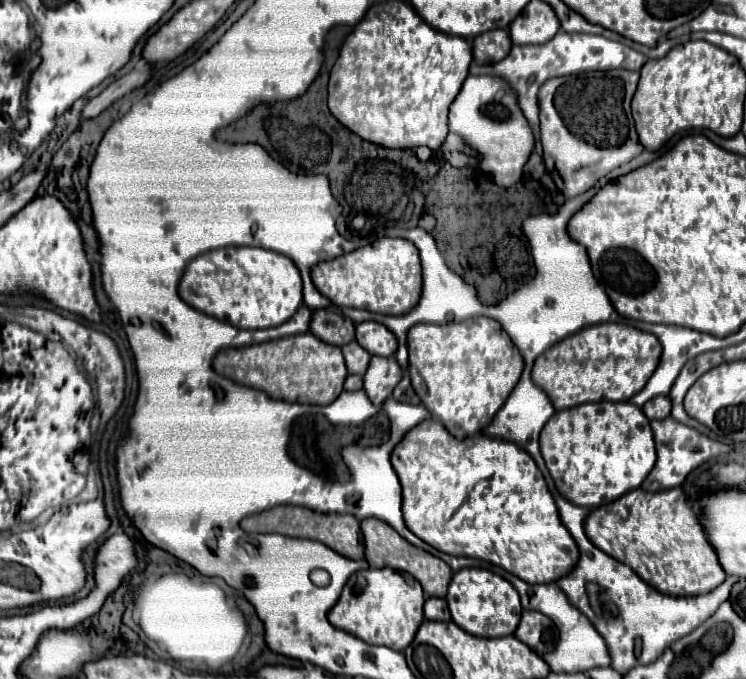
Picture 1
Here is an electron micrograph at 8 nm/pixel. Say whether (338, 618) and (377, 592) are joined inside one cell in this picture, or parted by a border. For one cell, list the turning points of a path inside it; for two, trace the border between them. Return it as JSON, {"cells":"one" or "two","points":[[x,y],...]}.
{"cells":"one","points":[[338,622]]}

